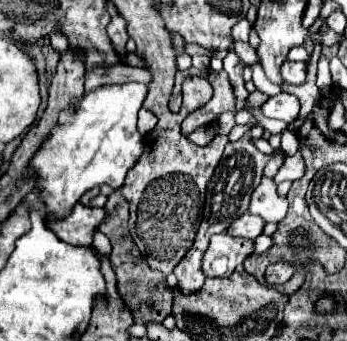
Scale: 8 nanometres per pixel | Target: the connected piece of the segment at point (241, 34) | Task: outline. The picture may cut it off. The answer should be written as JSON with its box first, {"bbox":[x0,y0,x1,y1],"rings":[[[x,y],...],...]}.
{"bbox":[234,18,252,40],"rings":[[[246,18],[240,20],[240,22],[234,26],[234,40],[248,40],[250,30],[252,30],[252,24],[250,24]]]}

